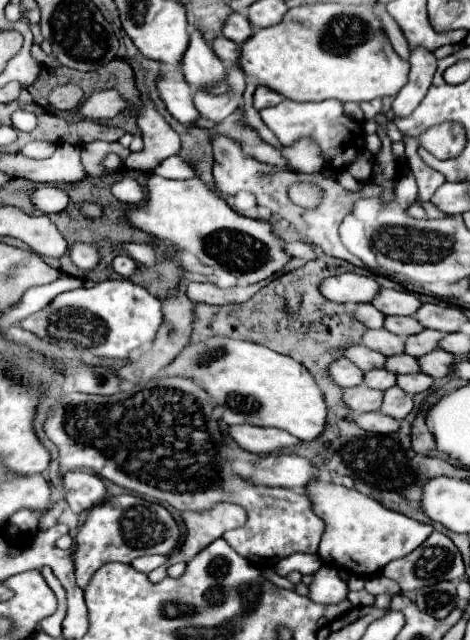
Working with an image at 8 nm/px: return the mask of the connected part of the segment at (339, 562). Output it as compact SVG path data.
M313 478L311 484L305 486L305 494L315 514L325 522L325 532L319 544L321 560L349 574L367 578L375 572L381 572L383 566L387 566L391 560L403 558L421 546L423 540L433 532L433 526L429 524L415 522L399 512L379 506L377 500L357 490L349 490L341 484L325 482L321 478Z

